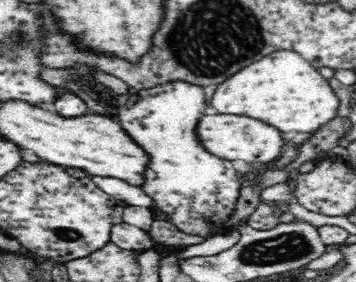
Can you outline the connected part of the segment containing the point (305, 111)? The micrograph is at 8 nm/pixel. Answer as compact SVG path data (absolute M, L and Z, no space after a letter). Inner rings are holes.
M280 50L262 61L240 69L217 85L210 103L218 113L248 115L266 121L289 137L294 133L314 133L337 116L338 96L329 81L299 53Z

